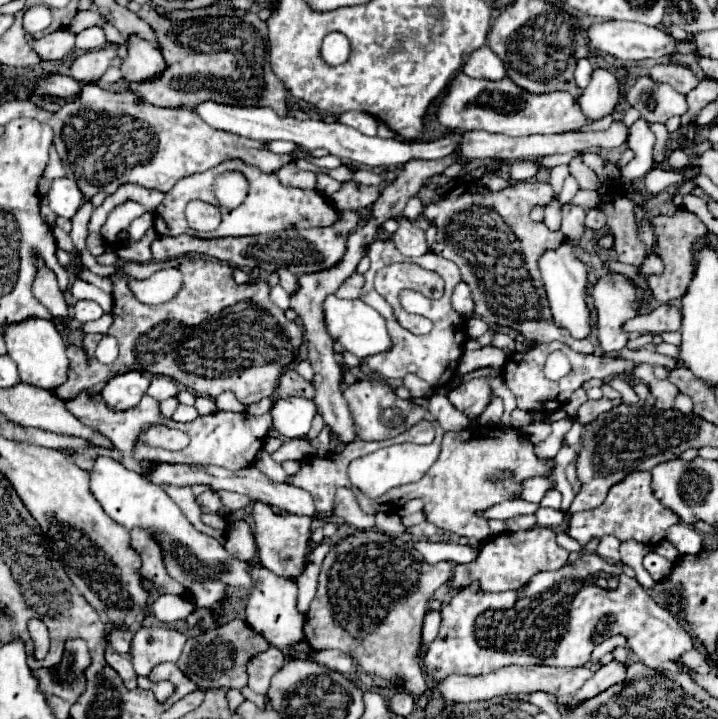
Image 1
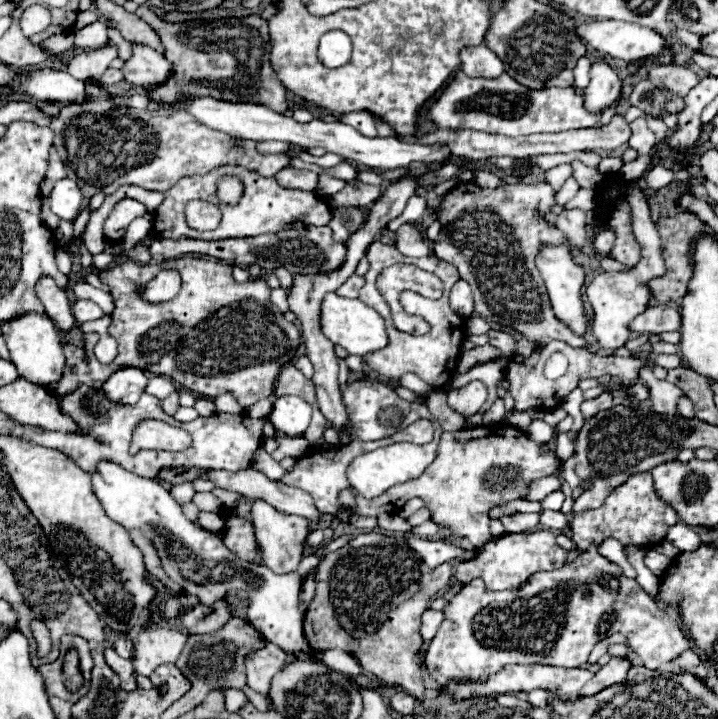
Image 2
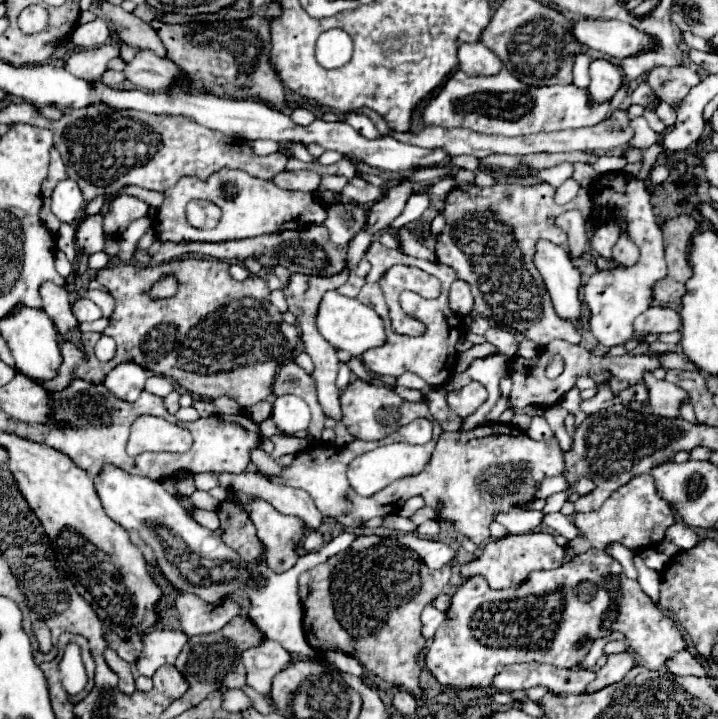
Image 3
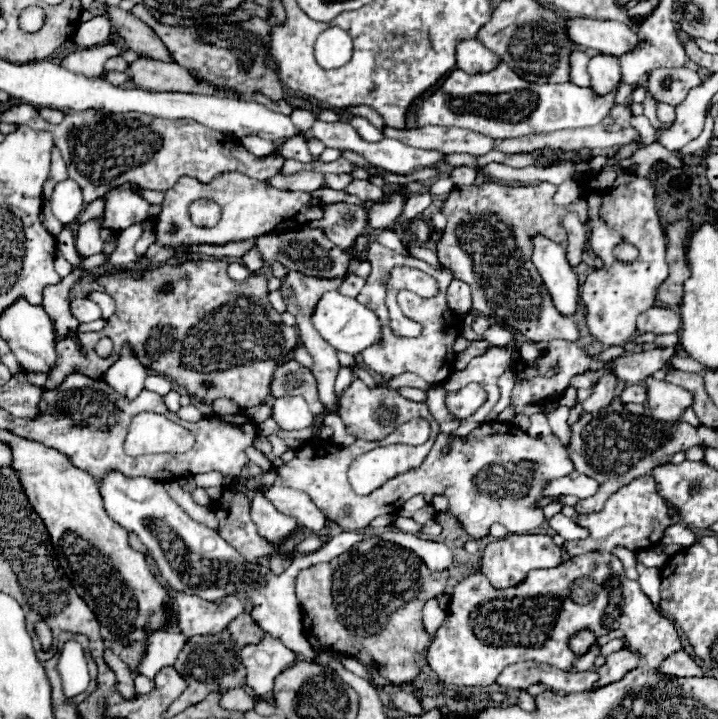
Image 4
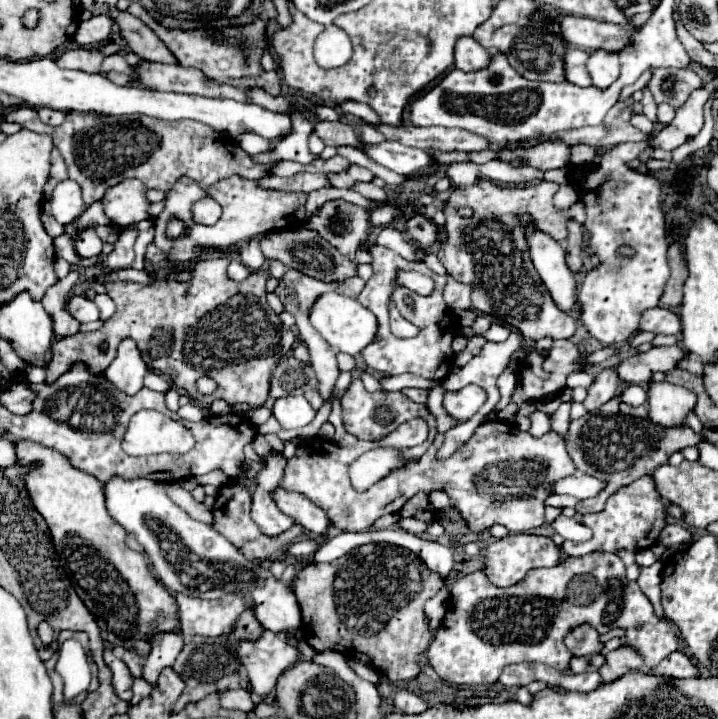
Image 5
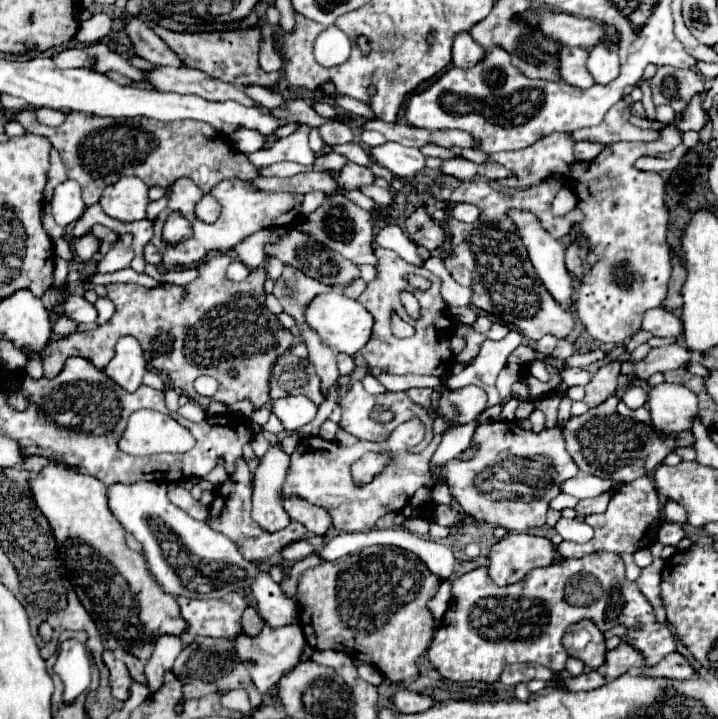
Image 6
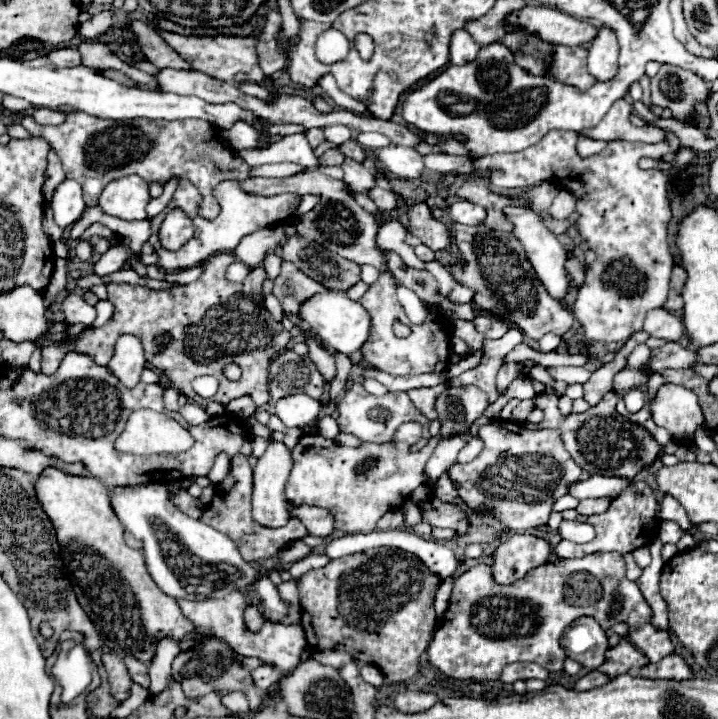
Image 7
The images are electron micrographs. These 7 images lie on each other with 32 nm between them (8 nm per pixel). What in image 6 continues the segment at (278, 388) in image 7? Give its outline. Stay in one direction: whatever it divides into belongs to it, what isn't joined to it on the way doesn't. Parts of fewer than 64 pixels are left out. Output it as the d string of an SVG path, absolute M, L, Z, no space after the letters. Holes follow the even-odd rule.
M292 352L282 354L270 372L270 398L286 398L304 394L312 398L318 406L322 404L324 396L320 390L320 378L316 374L316 368L310 360L302 360Z

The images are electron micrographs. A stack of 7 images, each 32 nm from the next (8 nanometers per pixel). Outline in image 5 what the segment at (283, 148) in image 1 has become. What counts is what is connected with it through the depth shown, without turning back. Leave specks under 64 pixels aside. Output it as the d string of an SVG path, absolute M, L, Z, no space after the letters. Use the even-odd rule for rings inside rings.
M244 132L244 134L238 134L232 138L236 142L236 146L240 146L244 152L248 154L258 154L258 152L266 152L272 148L272 142L258 136L258 134L252 134L252 132Z

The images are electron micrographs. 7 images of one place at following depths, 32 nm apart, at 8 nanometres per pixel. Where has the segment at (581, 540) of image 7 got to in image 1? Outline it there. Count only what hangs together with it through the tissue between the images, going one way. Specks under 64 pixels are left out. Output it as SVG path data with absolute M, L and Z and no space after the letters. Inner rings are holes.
M542 506L536 510L536 518L538 518L538 526L546 526L546 528L556 528L564 522L564 514L560 510L542 508Z

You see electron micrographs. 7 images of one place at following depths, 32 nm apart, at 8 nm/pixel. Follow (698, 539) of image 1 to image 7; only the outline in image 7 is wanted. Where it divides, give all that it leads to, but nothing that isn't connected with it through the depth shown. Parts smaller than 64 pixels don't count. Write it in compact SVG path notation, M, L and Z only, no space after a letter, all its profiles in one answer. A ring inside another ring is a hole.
M660 520L660 522L658 522L658 538L660 538L662 542L672 542L672 544L676 544L676 542L682 538L682 530L680 530L680 526L678 526L676 522L672 522L672 520Z

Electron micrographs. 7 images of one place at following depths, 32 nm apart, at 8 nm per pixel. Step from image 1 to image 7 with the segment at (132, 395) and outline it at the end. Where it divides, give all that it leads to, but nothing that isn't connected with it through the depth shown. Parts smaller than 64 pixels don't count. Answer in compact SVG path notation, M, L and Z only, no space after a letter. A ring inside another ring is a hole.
M122 334L116 342L116 352L108 364L108 368L126 384L136 386L140 380L140 372L146 366L142 344L132 334Z

